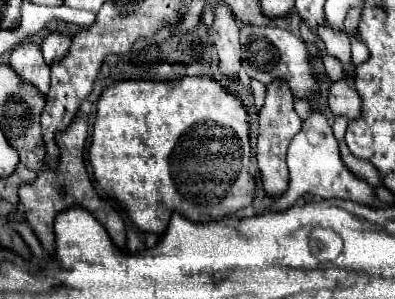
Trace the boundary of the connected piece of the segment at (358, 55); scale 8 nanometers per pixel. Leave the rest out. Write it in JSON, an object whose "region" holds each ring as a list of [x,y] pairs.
{"region":[[[354,34],[352,36],[352,62],[358,66],[362,60],[366,60],[368,58],[368,50],[366,50],[366,46],[362,44],[362,40],[358,38],[358,34]]]}

